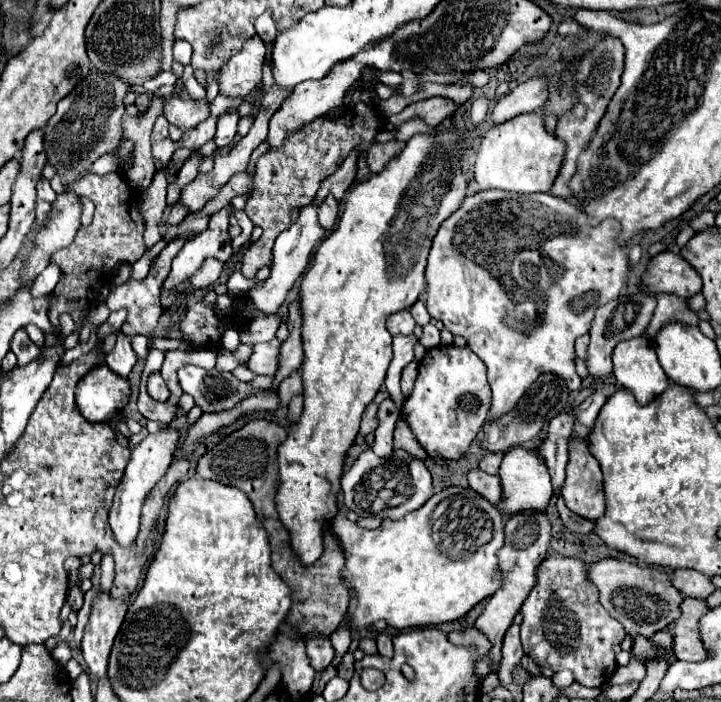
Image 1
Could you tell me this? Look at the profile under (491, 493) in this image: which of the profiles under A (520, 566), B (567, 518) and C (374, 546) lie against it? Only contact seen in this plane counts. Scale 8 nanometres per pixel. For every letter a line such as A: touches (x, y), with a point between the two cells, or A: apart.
A: apart
B: apart
C: touches (482, 496)

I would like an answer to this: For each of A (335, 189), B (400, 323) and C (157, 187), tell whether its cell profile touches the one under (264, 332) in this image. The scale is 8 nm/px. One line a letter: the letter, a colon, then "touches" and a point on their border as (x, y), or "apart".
A: apart
B: apart
C: apart

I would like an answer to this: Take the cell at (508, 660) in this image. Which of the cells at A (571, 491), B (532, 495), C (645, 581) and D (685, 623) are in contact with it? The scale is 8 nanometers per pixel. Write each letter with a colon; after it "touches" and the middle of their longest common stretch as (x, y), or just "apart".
A: apart
B: apart
C: apart
D: apart

